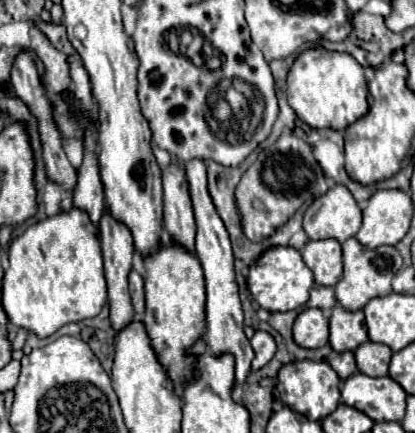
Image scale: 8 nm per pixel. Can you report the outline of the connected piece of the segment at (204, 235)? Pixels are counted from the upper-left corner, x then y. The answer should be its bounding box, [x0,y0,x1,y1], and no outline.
[185,159,255,385]

